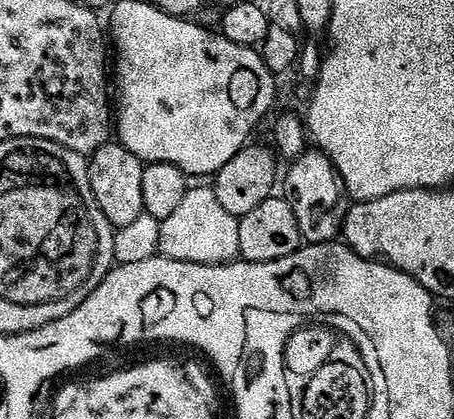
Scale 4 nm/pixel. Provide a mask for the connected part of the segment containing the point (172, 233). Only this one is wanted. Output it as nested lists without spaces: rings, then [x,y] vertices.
[[[209,185],[187,189],[184,201],[176,212],[161,219],[161,223],[158,253],[163,258],[209,266],[239,261],[240,220],[220,205],[216,192]]]

